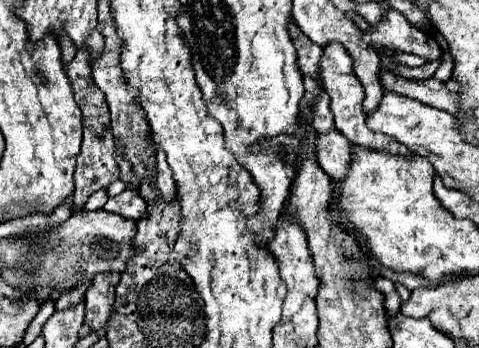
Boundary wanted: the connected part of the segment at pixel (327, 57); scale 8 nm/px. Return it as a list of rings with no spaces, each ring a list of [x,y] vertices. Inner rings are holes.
[[[330,43],[328,47],[324,47],[320,73],[322,73],[322,87],[330,97],[330,109],[334,113],[334,125],[352,145],[360,145],[360,147],[366,147],[372,151],[386,151],[392,155],[404,155],[404,157],[412,155],[404,145],[396,143],[394,139],[388,139],[388,135],[374,133],[366,127],[366,115],[362,111],[362,101],[364,101],[362,83],[358,81],[358,77],[354,73],[352,57],[348,55],[348,51],[344,51],[344,47],[340,47],[340,43]]]

